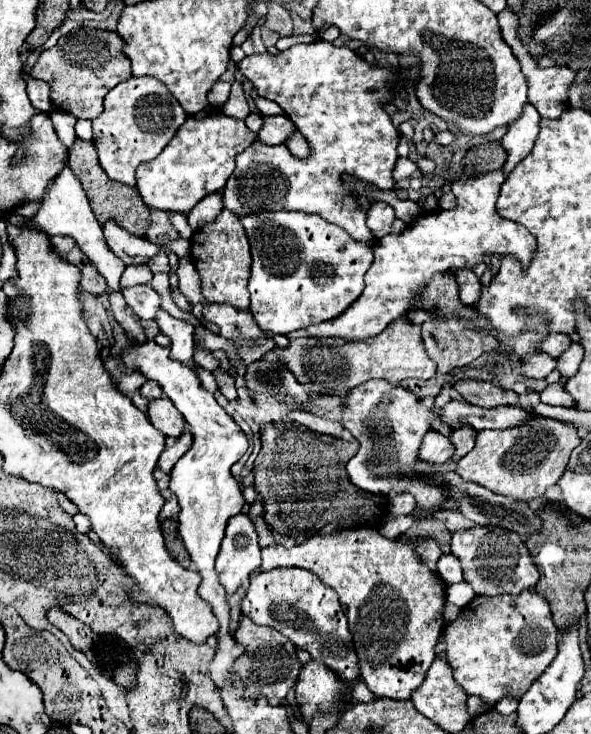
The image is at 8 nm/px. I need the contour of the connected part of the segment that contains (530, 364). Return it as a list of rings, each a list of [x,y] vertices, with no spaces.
[[[544,353],[528,355],[528,357],[522,359],[520,363],[522,363],[520,371],[522,371],[526,377],[534,377],[534,379],[548,377],[548,375],[556,369],[556,359],[550,357],[550,355],[544,355]]]

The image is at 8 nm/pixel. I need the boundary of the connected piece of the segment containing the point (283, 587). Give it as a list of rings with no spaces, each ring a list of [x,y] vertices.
[[[282,567],[256,573],[250,581],[244,599],[240,601],[240,611],[256,625],[268,625],[282,633],[298,649],[306,649],[312,659],[322,661],[334,671],[346,671],[338,673],[346,683],[360,679],[352,635],[338,603],[338,595],[336,591],[320,583],[320,579],[312,575],[312,571],[304,571],[298,567]]]

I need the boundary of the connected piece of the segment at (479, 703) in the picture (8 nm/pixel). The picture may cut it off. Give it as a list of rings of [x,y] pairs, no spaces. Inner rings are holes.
[[[468,697],[468,713],[472,715],[472,717],[476,717],[476,715],[480,715],[480,713],[484,713],[484,711],[488,711],[490,707],[480,699],[480,697]]]

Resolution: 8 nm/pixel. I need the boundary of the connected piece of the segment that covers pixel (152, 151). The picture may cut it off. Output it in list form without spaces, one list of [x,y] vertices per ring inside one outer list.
[[[130,77],[118,83],[104,97],[104,111],[92,121],[94,147],[106,175],[118,183],[136,185],[134,171],[140,163],[152,161],[174,137],[178,127],[186,121],[186,113],[172,97],[168,87],[152,77]]]

